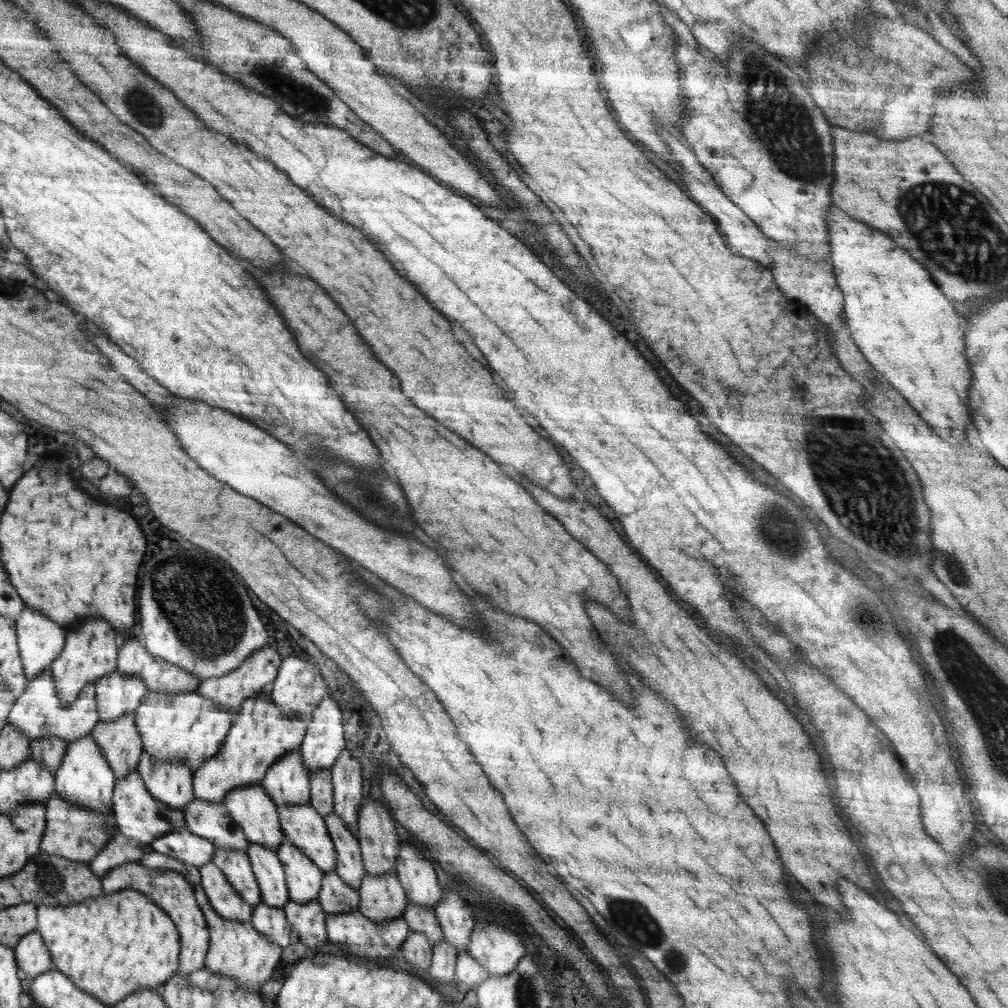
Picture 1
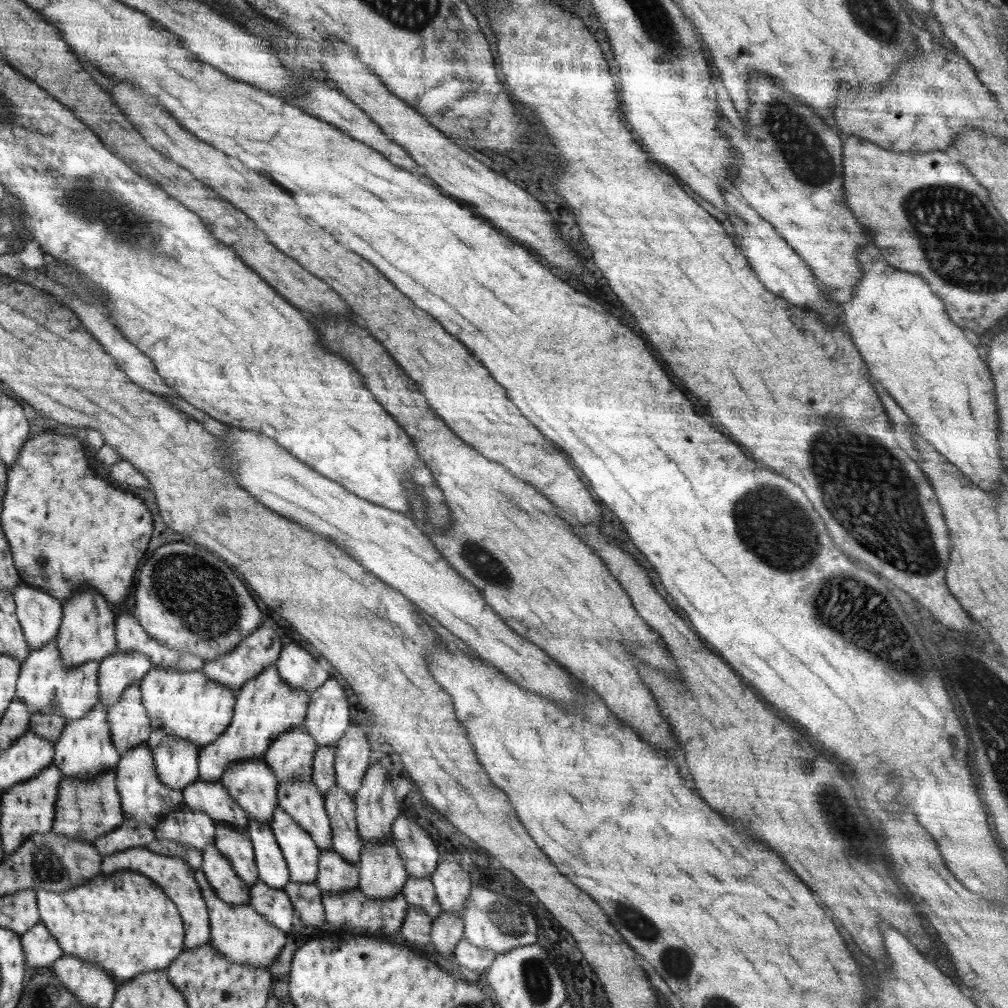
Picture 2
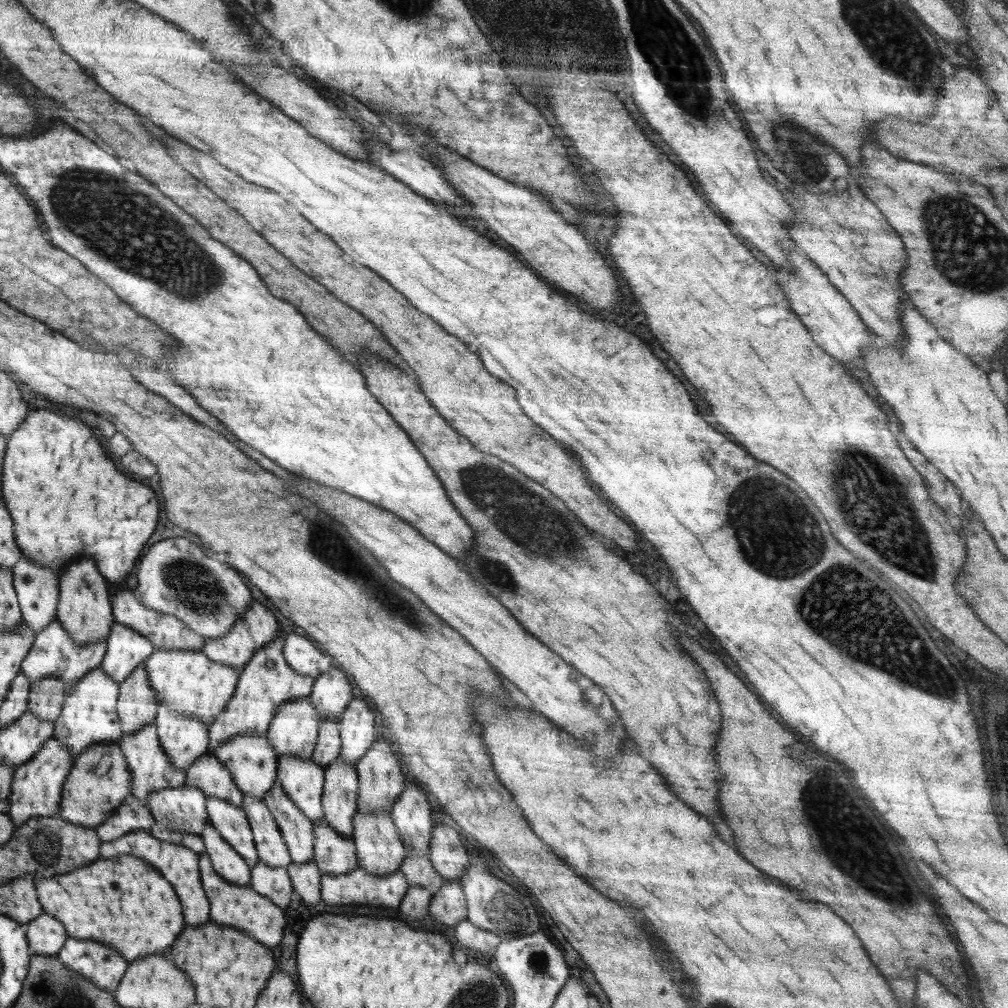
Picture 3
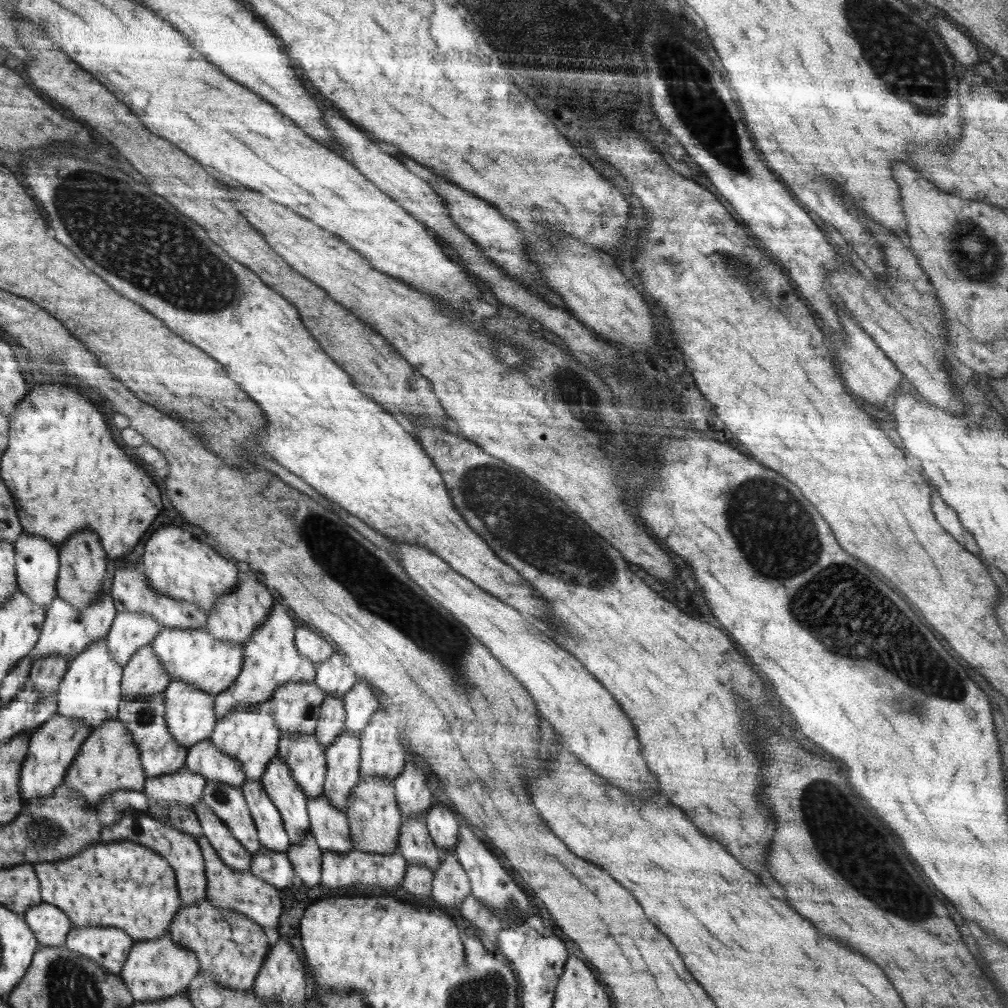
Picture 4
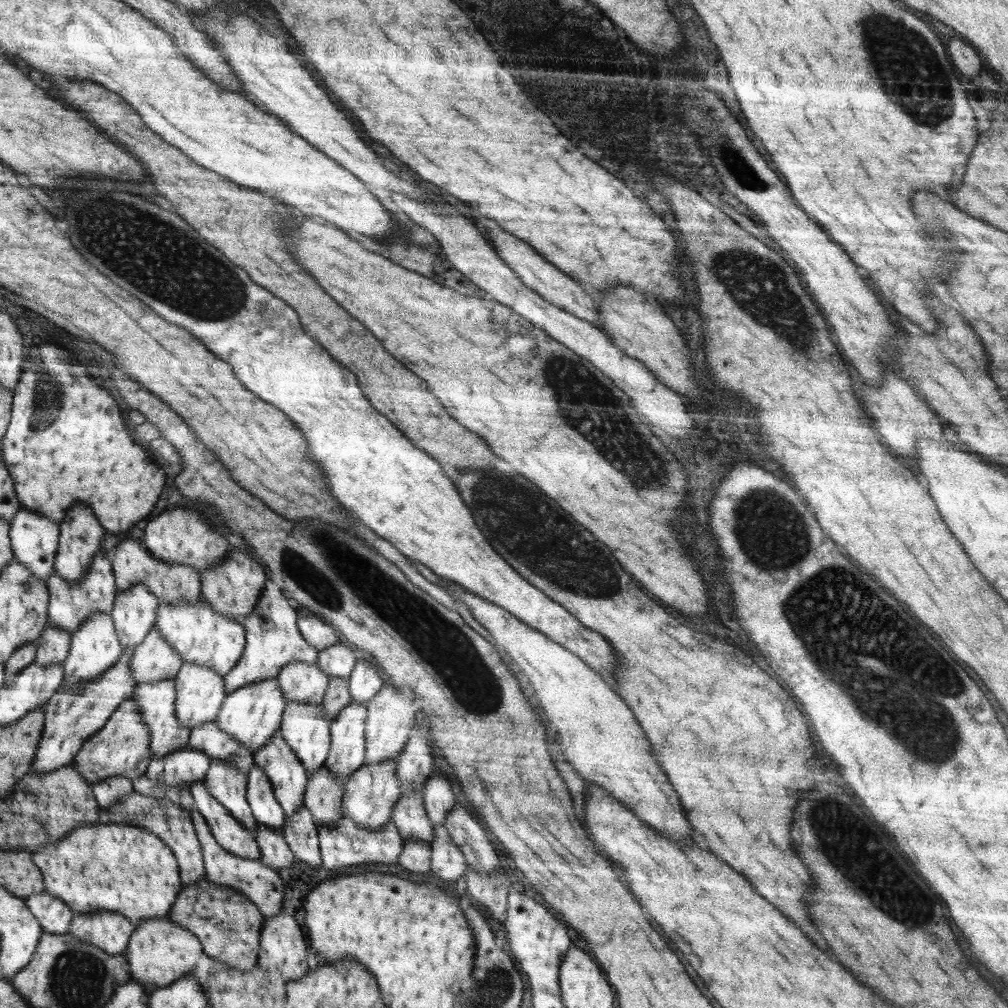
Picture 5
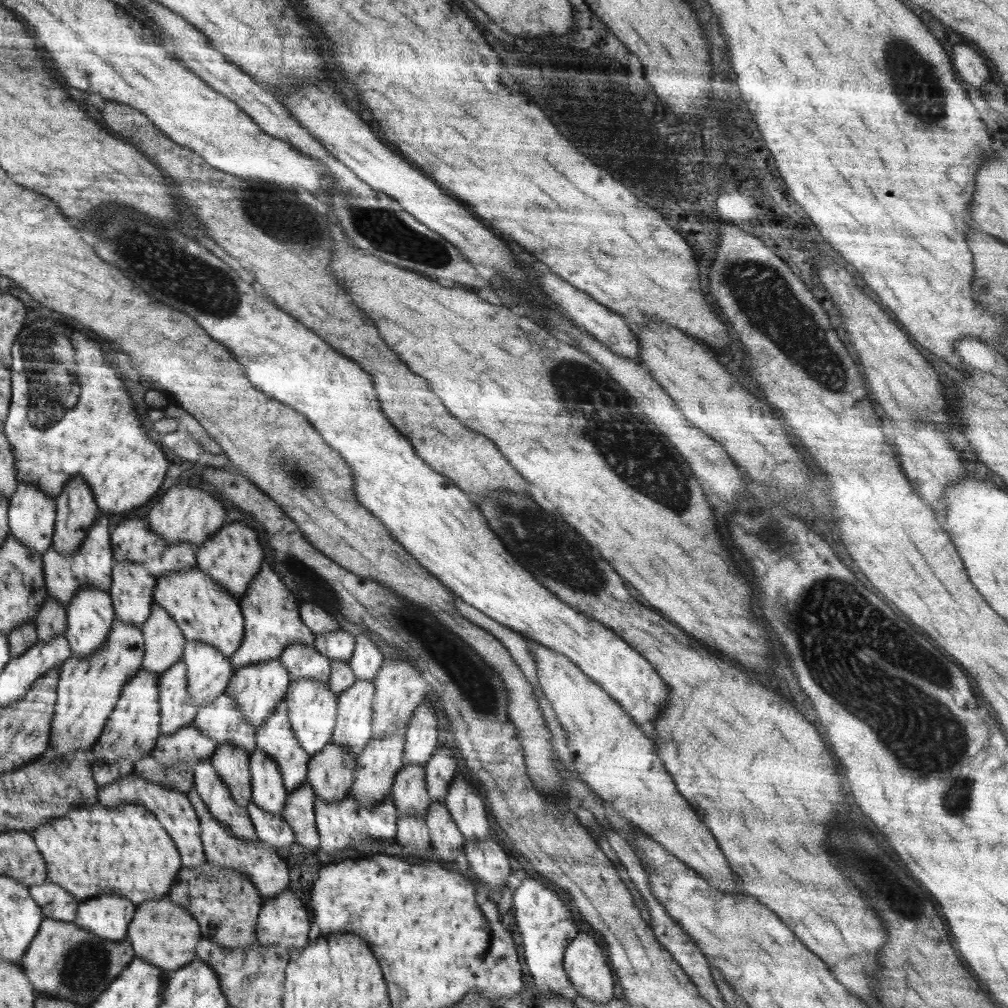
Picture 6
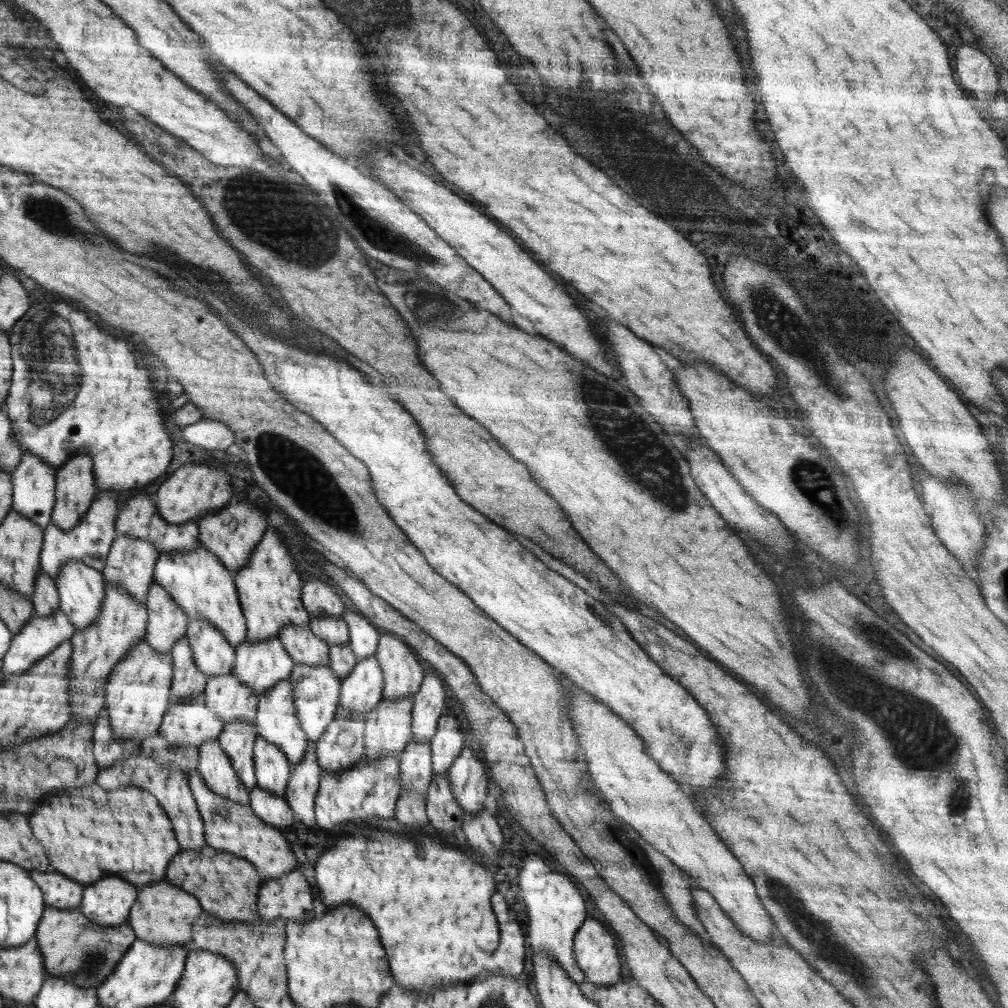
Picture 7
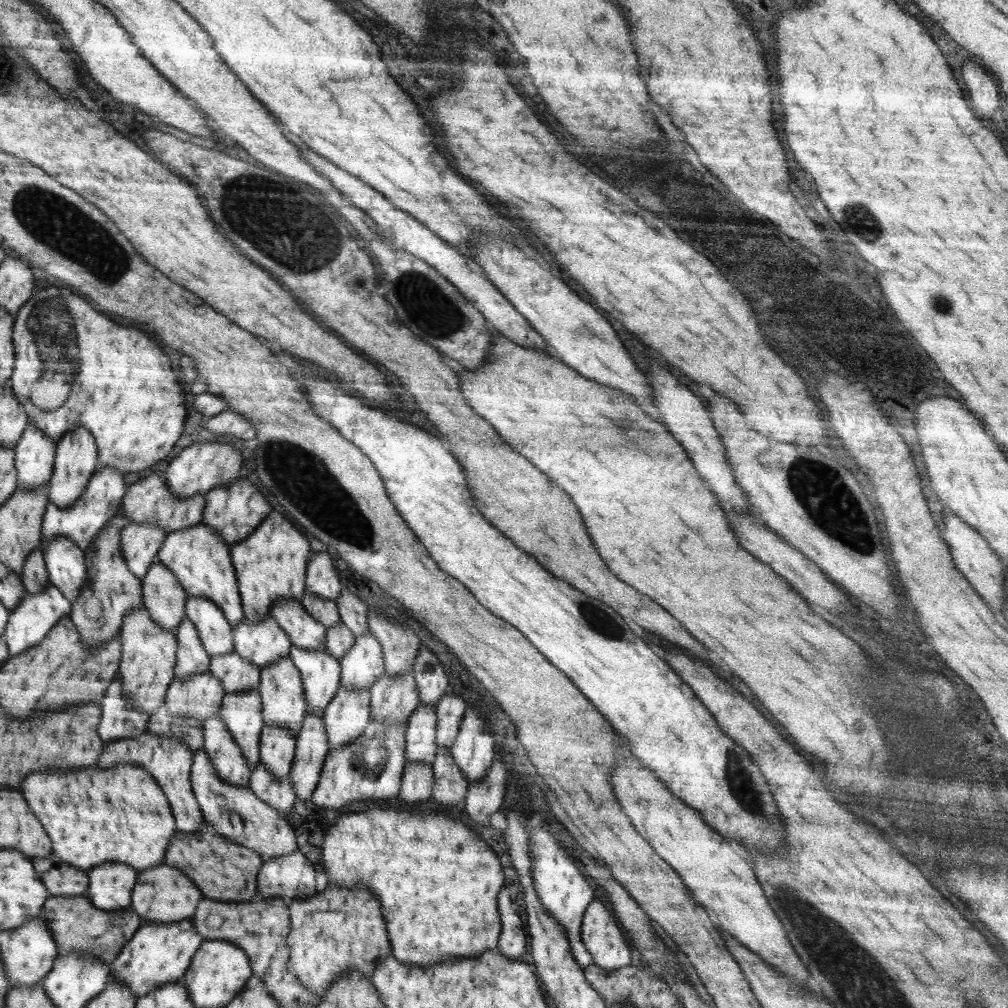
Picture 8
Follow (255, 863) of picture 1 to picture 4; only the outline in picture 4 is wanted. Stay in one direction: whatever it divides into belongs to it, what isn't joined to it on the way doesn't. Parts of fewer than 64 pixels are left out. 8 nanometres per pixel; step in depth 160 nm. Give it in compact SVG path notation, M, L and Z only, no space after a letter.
M246 779L241 789L256 826L261 849L287 853L291 842L284 830L280 813L266 794L261 781Z

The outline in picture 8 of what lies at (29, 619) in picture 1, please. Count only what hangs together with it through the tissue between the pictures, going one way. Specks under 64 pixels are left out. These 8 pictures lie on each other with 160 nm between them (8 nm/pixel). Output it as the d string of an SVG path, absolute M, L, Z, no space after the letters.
M29 424L13 451L19 488L32 490L48 487L55 472L56 442Z

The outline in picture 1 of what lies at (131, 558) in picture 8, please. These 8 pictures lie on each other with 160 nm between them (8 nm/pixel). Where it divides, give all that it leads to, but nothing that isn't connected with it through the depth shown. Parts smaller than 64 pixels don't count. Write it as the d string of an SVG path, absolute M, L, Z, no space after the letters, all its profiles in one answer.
M111 672L95 682L100 720L108 722L136 710L148 692L140 677Z

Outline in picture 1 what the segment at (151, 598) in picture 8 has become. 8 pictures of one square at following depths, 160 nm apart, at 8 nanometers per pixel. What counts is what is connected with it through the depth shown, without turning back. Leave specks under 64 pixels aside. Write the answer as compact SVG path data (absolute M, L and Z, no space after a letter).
M135 710L108 722L100 720L91 735L103 749L108 764L114 769L116 780L126 779L136 770L144 750L143 737L135 723Z

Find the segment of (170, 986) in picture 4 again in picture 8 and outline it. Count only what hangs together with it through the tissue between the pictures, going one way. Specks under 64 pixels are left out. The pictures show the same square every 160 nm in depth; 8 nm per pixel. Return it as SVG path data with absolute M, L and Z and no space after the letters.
M162 862L160 866L138 872L138 883L132 891L130 908L139 913L140 920L148 923L178 923L190 919L198 910L203 893L194 881L184 876L179 869Z

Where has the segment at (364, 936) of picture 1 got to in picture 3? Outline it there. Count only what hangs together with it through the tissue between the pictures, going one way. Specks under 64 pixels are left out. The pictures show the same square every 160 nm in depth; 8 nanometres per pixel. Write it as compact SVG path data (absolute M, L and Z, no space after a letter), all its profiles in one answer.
M358 865L352 872L342 874L342 876L323 876L321 878L321 900L327 904L330 912L332 912L332 906L336 910L336 906L354 908L356 904L369 907L394 906L396 908L398 904L402 904L408 887L407 878L402 871L398 871L392 876L378 878L378 876L370 876L368 872L364 872L362 865Z

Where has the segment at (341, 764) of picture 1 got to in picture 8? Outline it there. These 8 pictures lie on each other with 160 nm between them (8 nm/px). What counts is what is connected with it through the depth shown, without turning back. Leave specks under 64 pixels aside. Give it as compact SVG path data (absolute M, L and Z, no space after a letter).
M347 588L342 590L335 599L334 602L339 610L341 622L352 631L355 638L369 631L367 604L362 602L355 593L348 591Z

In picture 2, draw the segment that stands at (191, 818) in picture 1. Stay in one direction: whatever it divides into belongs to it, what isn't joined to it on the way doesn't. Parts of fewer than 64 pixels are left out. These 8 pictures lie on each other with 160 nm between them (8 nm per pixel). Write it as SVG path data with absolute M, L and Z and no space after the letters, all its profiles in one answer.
M198 778L196 782L188 787L184 787L181 791L184 804L188 805L192 812L204 812L214 824L220 822L224 826L230 826L230 828L244 831L244 834L249 834L250 821L248 820L247 813L244 813L244 810L240 808L240 805L231 796L231 793L227 791L227 788L224 788L221 782Z

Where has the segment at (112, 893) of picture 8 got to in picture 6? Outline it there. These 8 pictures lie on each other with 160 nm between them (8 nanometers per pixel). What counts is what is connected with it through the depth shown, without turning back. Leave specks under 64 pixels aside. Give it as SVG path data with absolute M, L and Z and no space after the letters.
M98 896L81 902L78 918L72 921L98 937L119 942L127 936L132 914L134 904L124 896Z

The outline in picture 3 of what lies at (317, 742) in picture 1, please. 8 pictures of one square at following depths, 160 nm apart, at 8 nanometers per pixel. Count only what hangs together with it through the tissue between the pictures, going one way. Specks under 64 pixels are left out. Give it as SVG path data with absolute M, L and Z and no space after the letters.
M338 666L317 676L310 696L319 711L319 722L338 722L353 697L350 677Z

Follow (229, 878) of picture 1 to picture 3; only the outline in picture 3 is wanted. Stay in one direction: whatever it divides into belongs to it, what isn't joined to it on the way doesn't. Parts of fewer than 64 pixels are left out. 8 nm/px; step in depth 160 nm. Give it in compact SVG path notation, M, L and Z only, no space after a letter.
M216 797L206 798L205 805L212 828L218 829L223 840L230 844L235 852L240 853L251 868L254 868L260 860L246 813L241 808L236 808L236 805Z

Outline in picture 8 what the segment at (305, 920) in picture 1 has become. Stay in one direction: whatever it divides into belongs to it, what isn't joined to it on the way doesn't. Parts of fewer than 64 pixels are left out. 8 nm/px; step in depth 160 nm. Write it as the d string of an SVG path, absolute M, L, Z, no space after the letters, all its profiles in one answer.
M307 713L304 718L303 728L296 737L295 757L288 775L293 782L297 799L307 801L311 798L315 786L318 784L321 768L326 755L330 751L323 717L319 717L314 713Z

